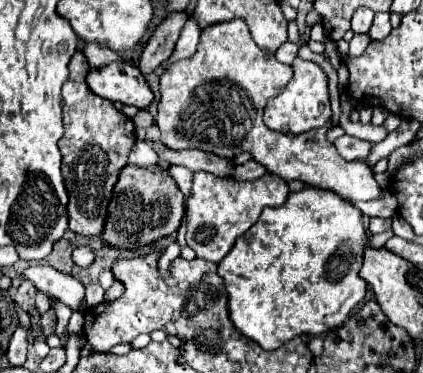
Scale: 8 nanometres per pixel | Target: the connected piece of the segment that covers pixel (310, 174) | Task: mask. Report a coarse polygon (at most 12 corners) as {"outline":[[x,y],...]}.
{"outline":[[242,18],[208,26],[160,76],[172,150],[252,152],[284,180],[352,202],[382,198],[330,124],[266,128],[292,68]]}

